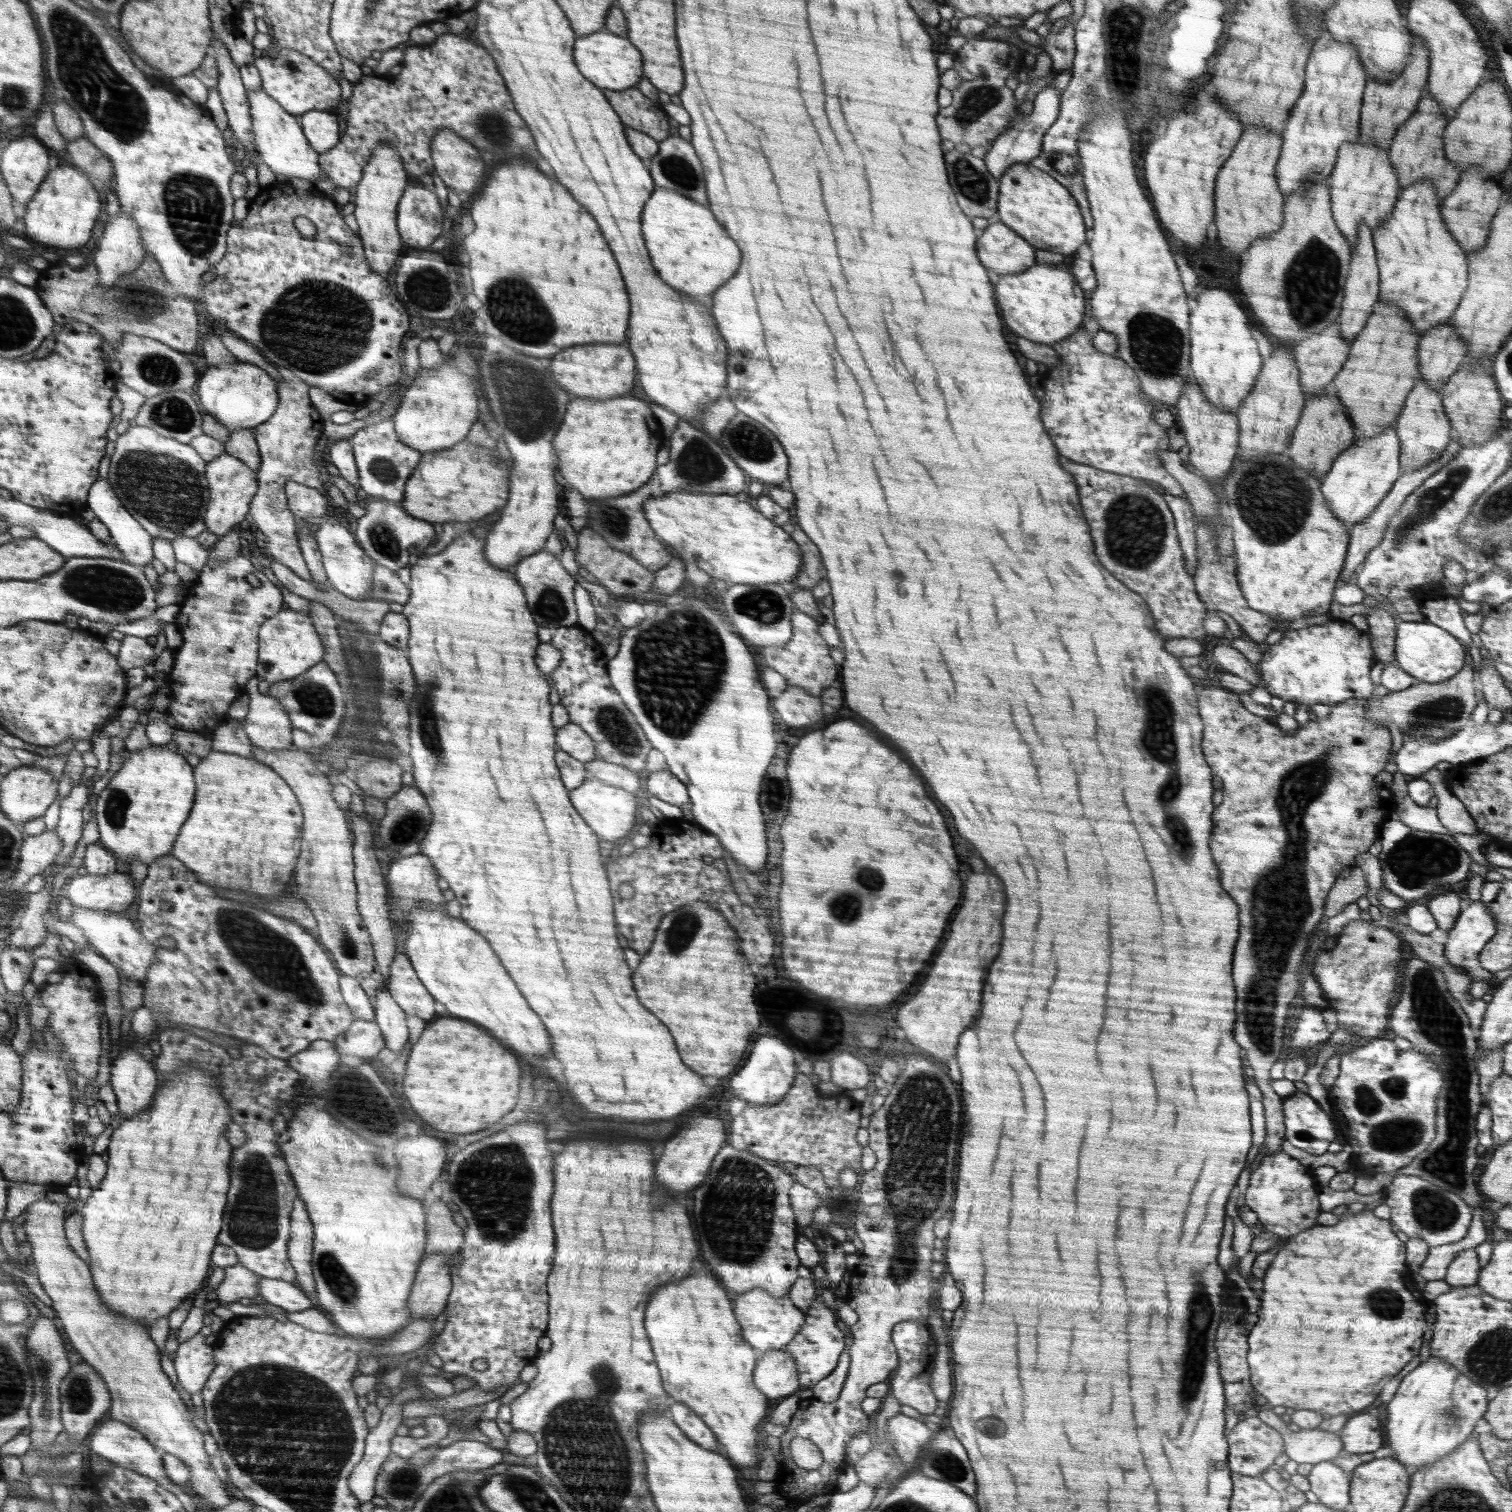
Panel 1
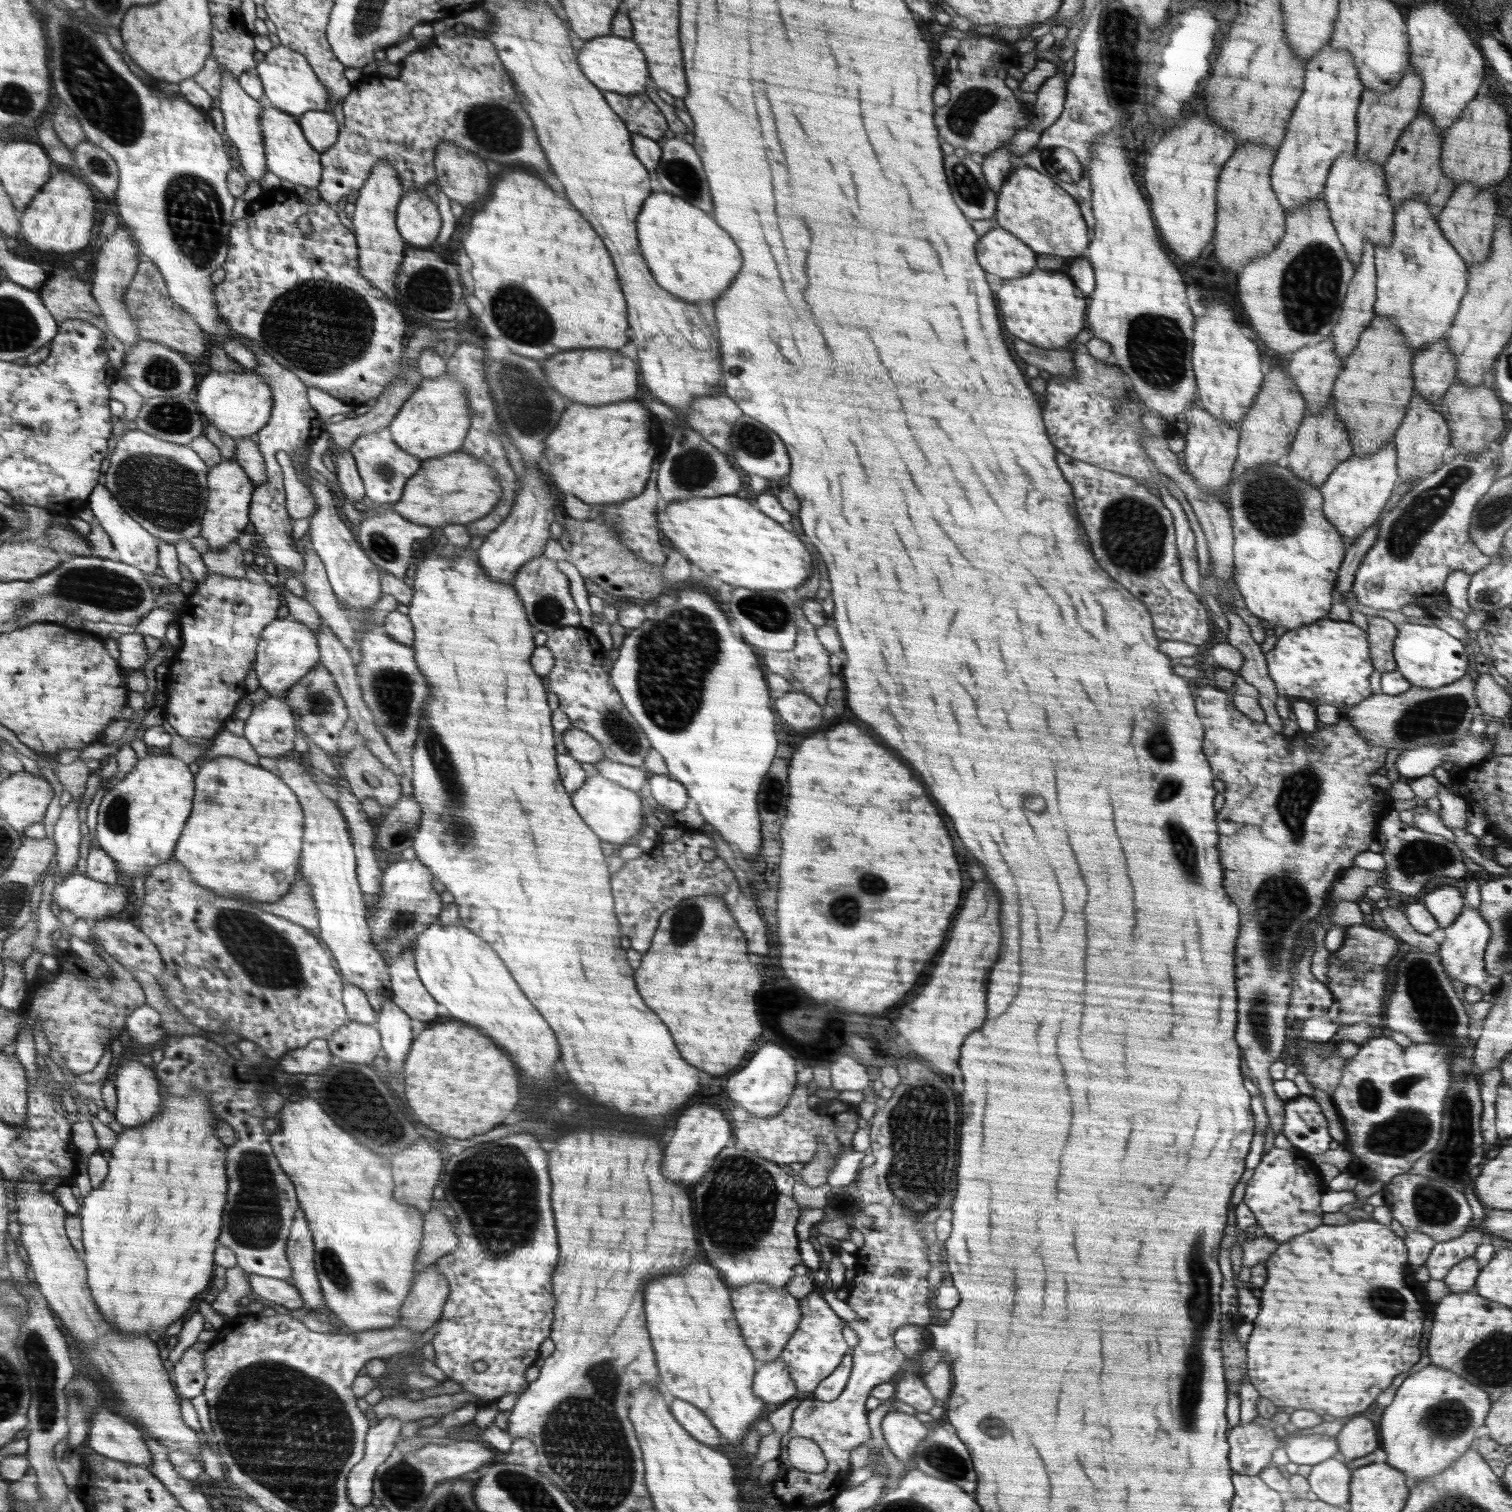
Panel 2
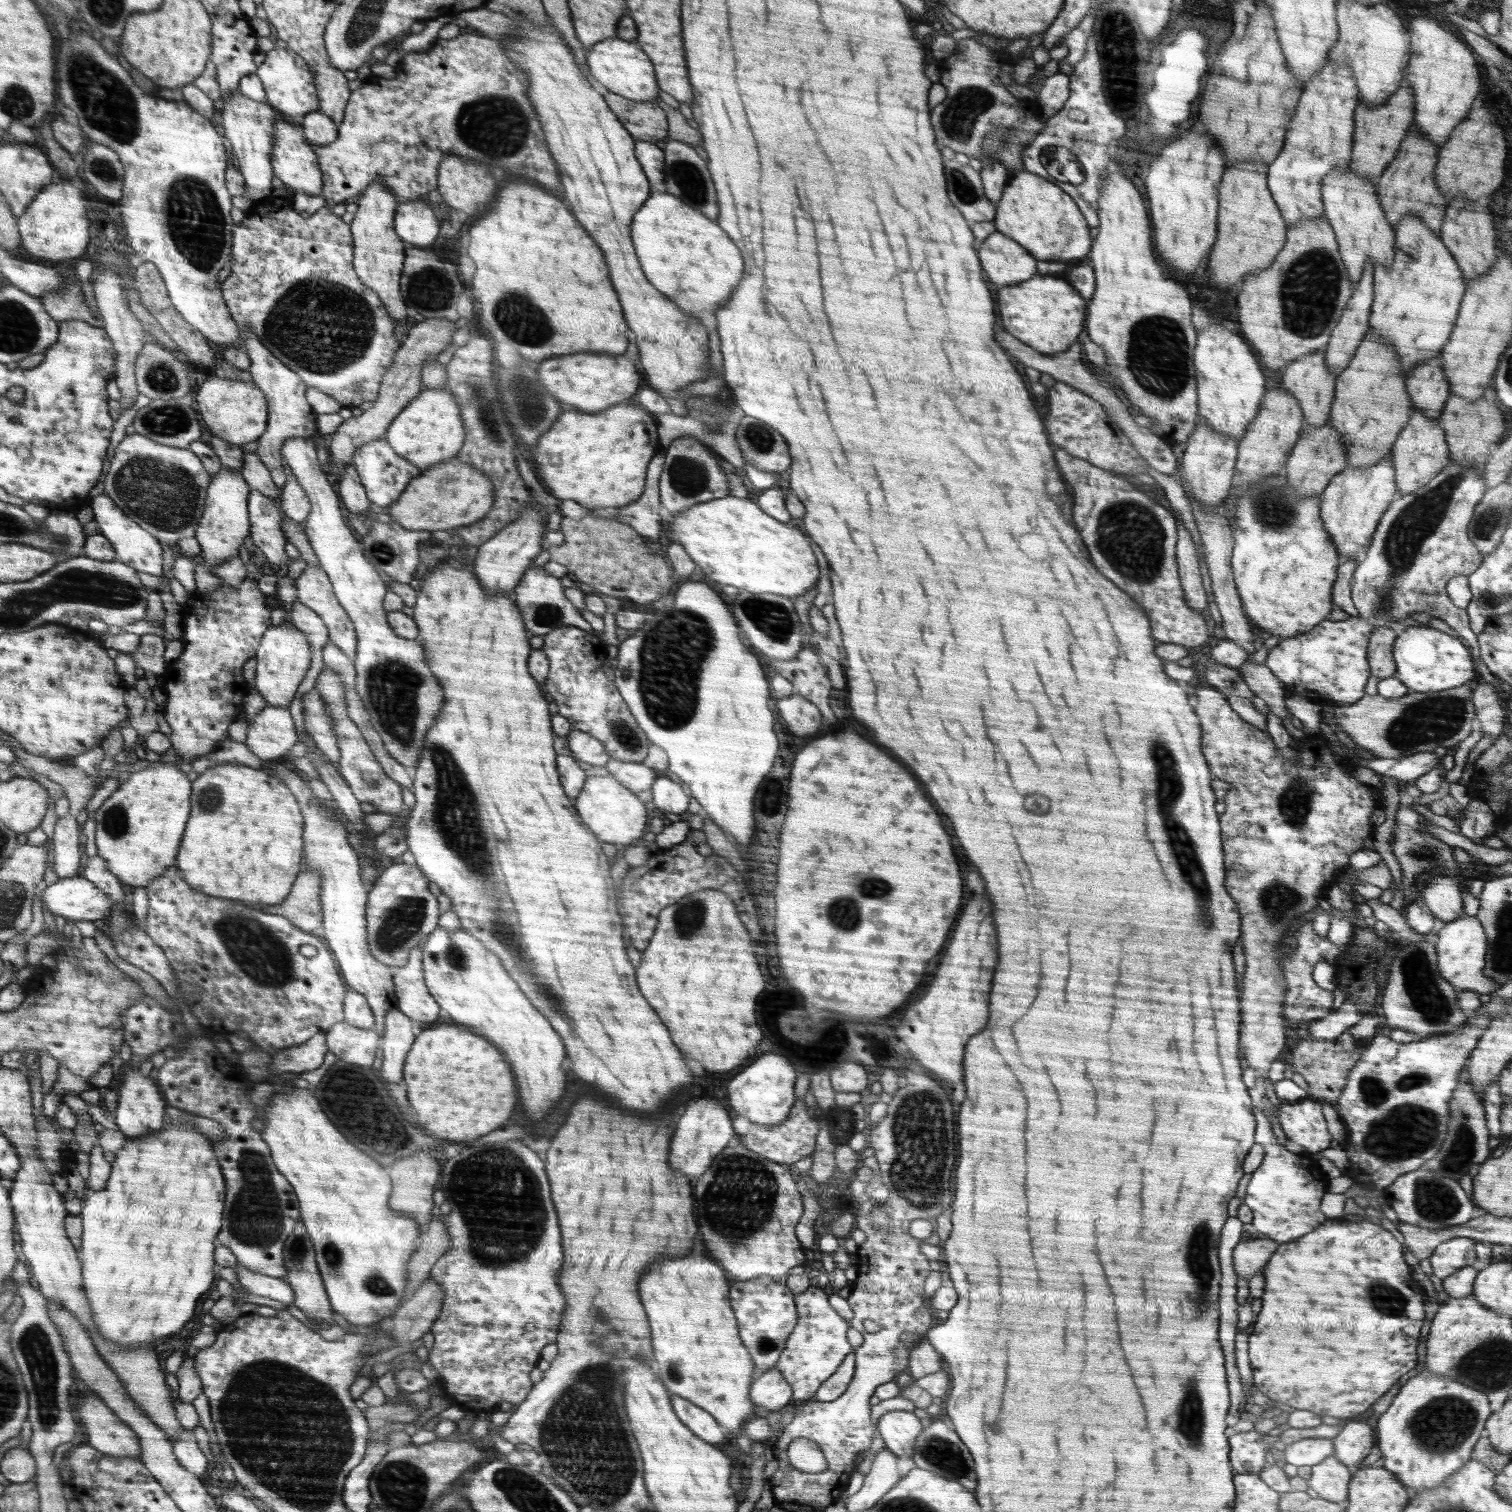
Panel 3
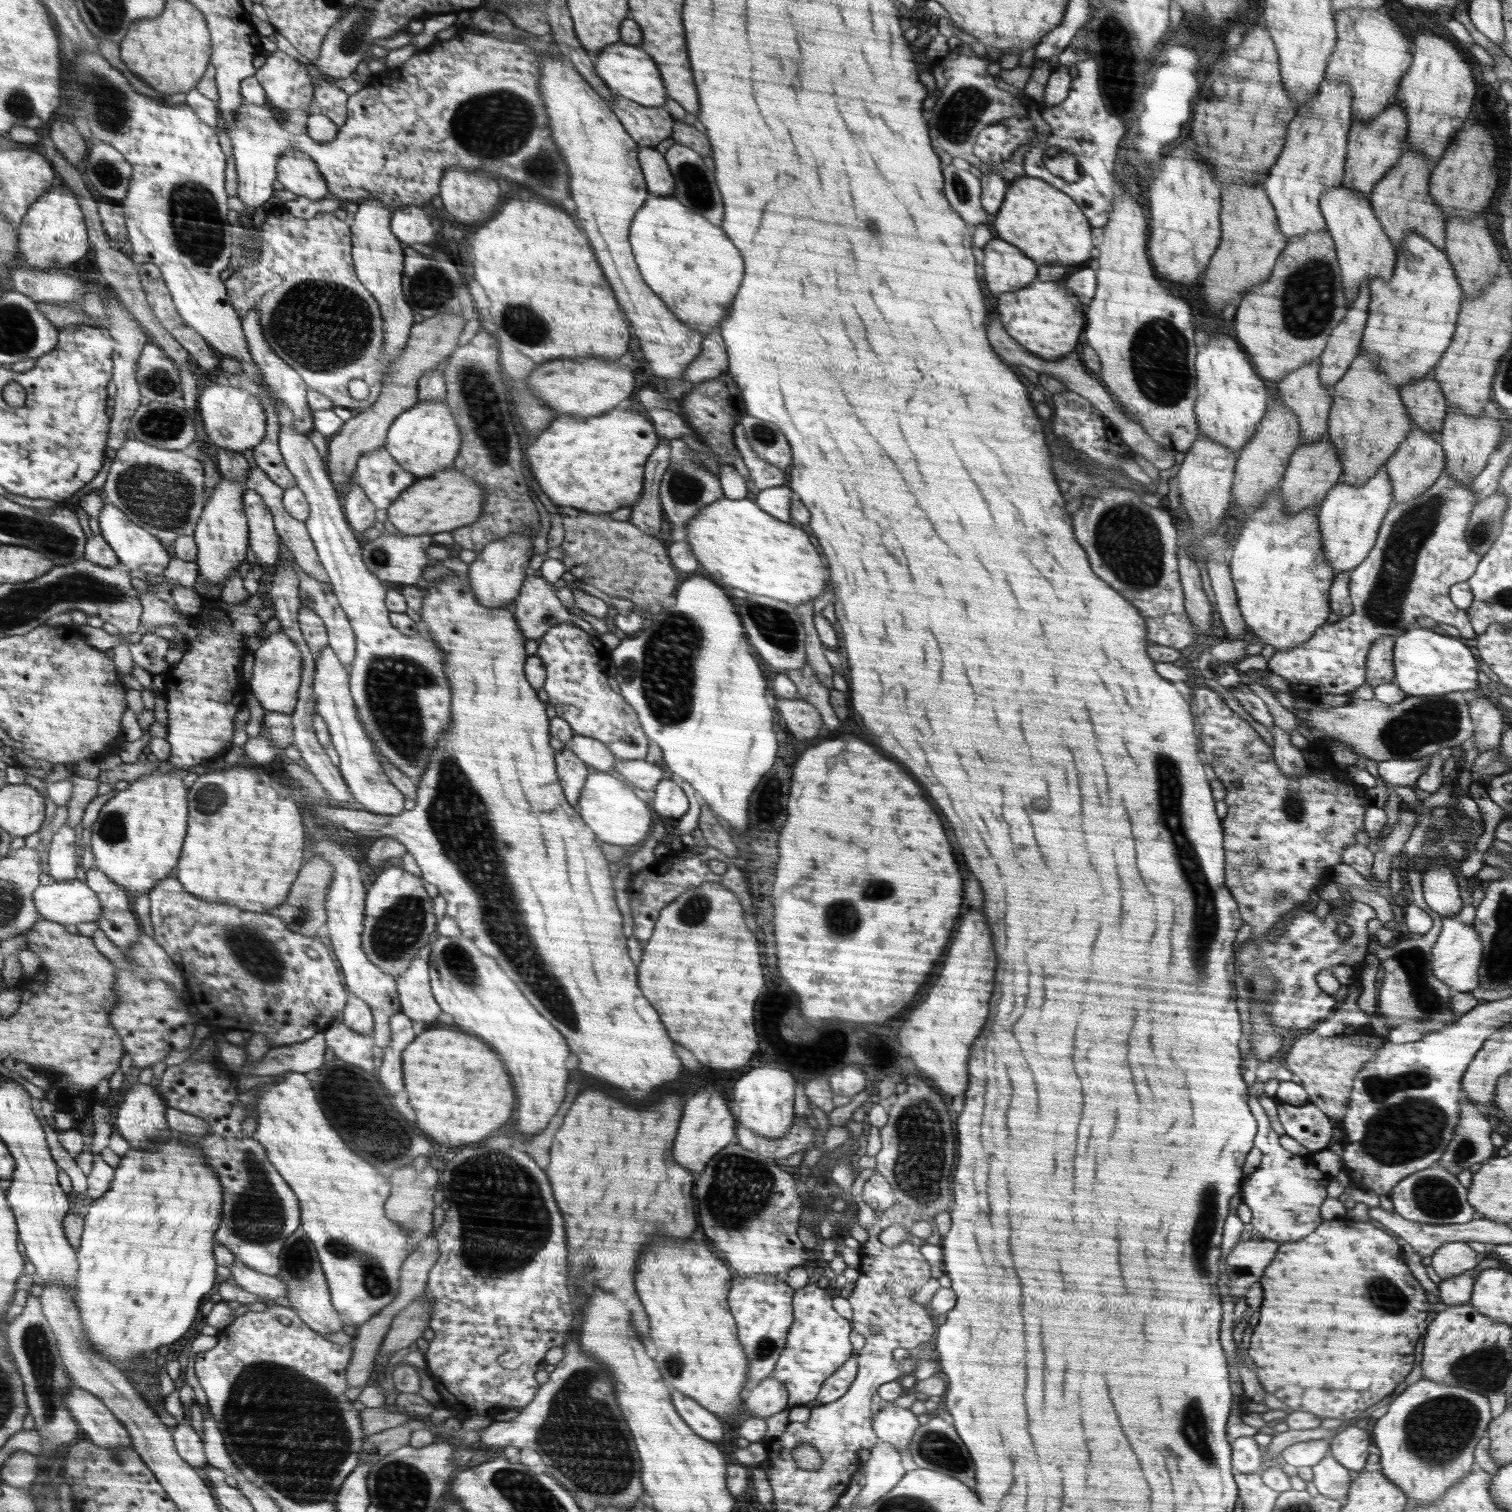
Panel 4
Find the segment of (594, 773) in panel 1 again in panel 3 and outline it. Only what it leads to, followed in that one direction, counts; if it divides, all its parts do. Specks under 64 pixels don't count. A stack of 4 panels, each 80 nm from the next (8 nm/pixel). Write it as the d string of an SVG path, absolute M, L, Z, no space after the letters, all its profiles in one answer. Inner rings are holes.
M611 759L605 765L612 778L616 778L624 787L636 793L652 789L652 784L658 778L654 769L639 762L624 762Z

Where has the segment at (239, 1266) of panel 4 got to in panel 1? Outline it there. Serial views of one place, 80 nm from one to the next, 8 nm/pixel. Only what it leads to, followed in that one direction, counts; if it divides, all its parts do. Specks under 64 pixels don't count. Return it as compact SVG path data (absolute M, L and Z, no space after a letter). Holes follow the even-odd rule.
M262 1277L258 1285L260 1285L259 1297L285 1311L298 1312L315 1307L314 1300L294 1283Z

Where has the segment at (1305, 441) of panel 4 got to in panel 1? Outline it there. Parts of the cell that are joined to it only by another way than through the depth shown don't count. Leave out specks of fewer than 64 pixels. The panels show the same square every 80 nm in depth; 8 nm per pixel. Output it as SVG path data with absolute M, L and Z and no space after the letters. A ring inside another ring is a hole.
M1339 320L1320 335L1300 341L1293 347L1300 386L1305 394L1321 394L1334 381L1348 358L1348 344L1340 335Z

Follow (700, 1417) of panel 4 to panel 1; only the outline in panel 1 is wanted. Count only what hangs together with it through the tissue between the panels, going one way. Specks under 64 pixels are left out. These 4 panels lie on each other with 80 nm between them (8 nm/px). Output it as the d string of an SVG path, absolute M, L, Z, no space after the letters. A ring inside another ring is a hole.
M673 1402L672 1408L668 1411L671 1419L684 1431L692 1442L699 1443L706 1450L714 1450L718 1446L718 1440L714 1431L704 1422L703 1418L695 1413L683 1402Z

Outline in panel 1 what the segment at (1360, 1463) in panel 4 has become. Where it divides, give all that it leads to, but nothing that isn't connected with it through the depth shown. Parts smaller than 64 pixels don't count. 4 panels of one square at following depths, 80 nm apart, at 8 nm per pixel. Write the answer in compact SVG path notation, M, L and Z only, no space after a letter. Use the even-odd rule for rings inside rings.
M1370 1414L1351 1416L1337 1432L1347 1454L1376 1452L1384 1446L1384 1432L1378 1417Z

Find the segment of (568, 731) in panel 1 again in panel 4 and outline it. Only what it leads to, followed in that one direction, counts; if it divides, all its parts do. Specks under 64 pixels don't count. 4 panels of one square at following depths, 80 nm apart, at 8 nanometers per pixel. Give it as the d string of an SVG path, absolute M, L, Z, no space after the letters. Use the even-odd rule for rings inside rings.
M575 734L566 742L566 748L574 751L586 764L600 772L610 772L618 761L608 744L589 736Z

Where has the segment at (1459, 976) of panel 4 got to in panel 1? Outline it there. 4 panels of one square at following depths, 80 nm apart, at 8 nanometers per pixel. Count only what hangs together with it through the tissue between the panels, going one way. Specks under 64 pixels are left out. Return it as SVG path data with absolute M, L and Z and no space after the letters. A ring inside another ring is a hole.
M1471 900L1470 905L1460 910L1454 928L1448 932L1448 940L1445 944L1444 956L1452 966L1457 966L1465 970L1471 976L1471 979L1487 980L1491 986L1494 986L1494 975L1490 974L1485 968L1480 966L1479 954L1486 946L1486 943L1496 934L1496 921L1494 917L1488 913L1486 906L1481 900Z

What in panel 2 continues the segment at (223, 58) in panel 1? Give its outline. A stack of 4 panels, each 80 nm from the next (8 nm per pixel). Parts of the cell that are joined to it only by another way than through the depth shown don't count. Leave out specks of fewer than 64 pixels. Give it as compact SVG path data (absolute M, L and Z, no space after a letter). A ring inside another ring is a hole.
M222 70L221 91L217 102L224 117L226 136L229 136L230 144L238 149L244 172L250 176L250 180L258 182L267 172L265 146L260 128L261 104L242 90L237 78L238 76Z

